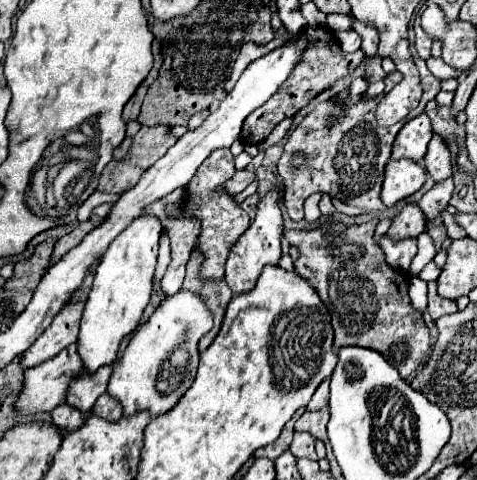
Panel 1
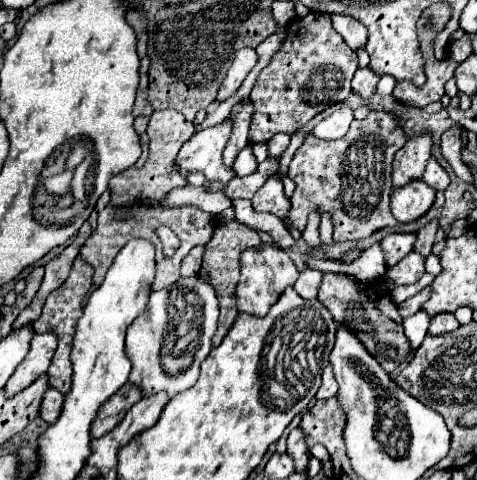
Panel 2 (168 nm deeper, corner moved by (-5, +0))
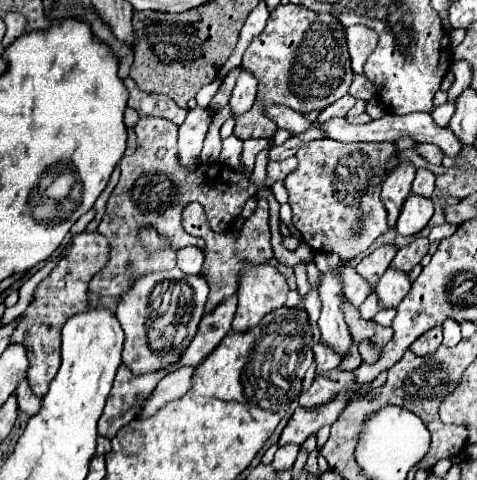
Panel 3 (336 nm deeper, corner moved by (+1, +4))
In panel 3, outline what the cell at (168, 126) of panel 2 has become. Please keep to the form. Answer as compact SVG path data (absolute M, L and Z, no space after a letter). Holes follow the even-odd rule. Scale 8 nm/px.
M140 117L134 131L136 131L138 144L136 153L120 161L120 169L122 169L120 181L114 187L108 199L106 215L102 223L98 225L98 233L102 233L110 241L112 253L110 253L110 263L106 265L106 269L102 269L90 281L90 291L96 295L118 297L126 291L126 287L138 273L156 271L156 269L172 269L176 265L178 249L190 247L190 245L204 249L206 245L204 239L188 235L182 227L182 209L188 203L192 201L202 203L212 231L224 233L232 227L234 219L242 213L244 203L252 195L256 195L260 187L272 187L276 181L284 181L288 173L296 171L296 165L298 165L296 157L290 157L286 161L268 161L266 179L264 183L258 185L250 177L254 169L254 157L268 145L268 141L266 139L246 139L242 147L242 155L240 155L240 169L230 169L228 165L222 165L216 161L210 165L198 165L194 171L190 171L176 157L176 151L178 151L178 145L176 145L178 127L176 125L170 125L170 121L162 121L158 117ZM160 147L168 149L162 159L156 157L156 151ZM146 225L152 225L170 243L170 247L158 253L144 251L138 239L138 231L140 227L146 227ZM126 265L130 265L136 271L128 271Z

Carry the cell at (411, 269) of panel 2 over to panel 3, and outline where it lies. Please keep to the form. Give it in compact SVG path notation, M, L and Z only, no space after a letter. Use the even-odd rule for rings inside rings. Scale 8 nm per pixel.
M388 269L382 275L382 281L378 283L376 295L382 309L394 309L400 305L400 301L410 291L410 281L406 273L394 273L394 269Z

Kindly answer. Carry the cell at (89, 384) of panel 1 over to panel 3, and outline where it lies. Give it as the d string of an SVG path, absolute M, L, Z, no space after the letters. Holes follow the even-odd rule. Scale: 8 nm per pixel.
M92 231L92 233L80 233L72 239L70 247L62 255L62 259L56 263L52 273L38 283L34 289L32 301L28 309L22 313L22 319L18 321L10 343L22 345L28 351L28 369L26 379L36 397L42 397L48 389L48 383L54 379L54 373L60 367L60 331L62 325L78 313L88 311L88 283L98 273L98 269L104 269L110 259L110 243L104 235Z

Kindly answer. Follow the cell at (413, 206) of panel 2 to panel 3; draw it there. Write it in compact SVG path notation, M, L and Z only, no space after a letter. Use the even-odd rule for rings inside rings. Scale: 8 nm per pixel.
M410 195L406 199L406 205L402 207L400 217L398 217L396 231L400 235L404 235L404 237L416 235L416 233L420 233L428 225L432 213L434 213L434 203L432 201L426 201L424 197Z

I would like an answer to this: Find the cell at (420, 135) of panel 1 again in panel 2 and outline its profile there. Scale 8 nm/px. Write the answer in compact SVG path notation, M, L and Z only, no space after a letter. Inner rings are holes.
M422 131L410 137L394 157L394 173L392 173L394 187L400 187L412 179L420 179L430 155L432 155L430 131Z

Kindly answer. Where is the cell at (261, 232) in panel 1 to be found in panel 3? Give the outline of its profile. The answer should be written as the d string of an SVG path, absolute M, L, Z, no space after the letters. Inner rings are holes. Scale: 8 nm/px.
M250 265L240 277L238 313L232 329L246 333L256 327L266 313L284 307L288 295L286 279L272 265Z

